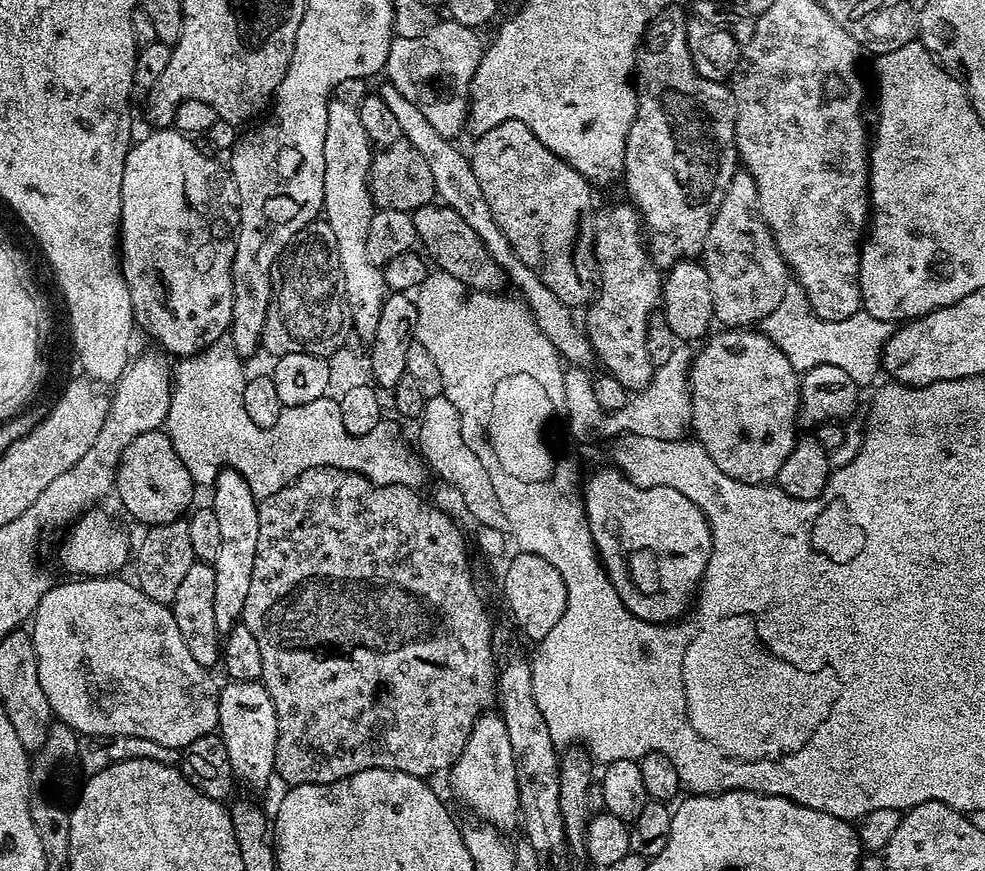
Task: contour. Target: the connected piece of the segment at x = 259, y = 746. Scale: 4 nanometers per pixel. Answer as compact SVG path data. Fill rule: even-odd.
M242 680L228 682L219 689L218 734L230 750L230 766L237 781L248 788L264 788L274 780L276 747L278 746L278 718L274 702L263 683Z

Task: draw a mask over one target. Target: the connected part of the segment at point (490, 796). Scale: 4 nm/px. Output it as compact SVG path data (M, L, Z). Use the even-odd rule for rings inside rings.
M485 714L476 719L468 745L450 769L452 792L472 811L473 817L485 820L495 828L512 830L520 820L520 795L514 750L510 750L510 737L506 734L504 719L498 714Z

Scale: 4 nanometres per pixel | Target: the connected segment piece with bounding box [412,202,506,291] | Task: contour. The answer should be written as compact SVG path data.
M433 202L416 208L412 213L417 239L426 246L427 250L435 256L437 269L452 278L457 278L468 288L480 291L499 289L505 283L505 275L494 262L484 242L480 240L475 230L465 220L448 206Z

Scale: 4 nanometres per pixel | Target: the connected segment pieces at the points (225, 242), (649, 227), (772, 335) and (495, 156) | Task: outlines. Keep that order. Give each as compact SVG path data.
M166 127L149 133L141 140L139 137L126 154L120 195L118 255L139 331L141 328L149 332L169 357L195 356L232 326L232 263L236 227L240 225L238 190L227 167L221 161L219 164L216 158L202 154L183 132Z
M657 19L648 25L644 35L640 37L640 46L636 50L636 67L634 80L638 85L638 99L636 102L636 117L630 126L630 134L626 138L626 154L624 155L624 174L622 184L628 187L627 199L631 201L642 221L642 232L646 237L648 254L653 264L661 270L667 270L679 260L690 260L699 257L704 251L706 234L710 234L710 222L714 222L714 214L718 206L722 206L722 198L730 186L733 174L738 171L738 157L736 155L736 118L735 108L732 105L732 94L727 83L719 84L710 78L702 78L702 74L696 72L694 62L690 58L688 49L688 25L682 19L664 20Z
M790 282L784 288L778 306L766 314L762 321L762 331L770 338L770 342L774 342L774 346L778 346L778 350L786 356L786 362L794 366L797 374L802 374L823 364L845 366L848 360L872 360L875 356L877 359L884 351L885 342L893 334L894 324L891 320L874 318L863 310L841 320L818 318L813 314L802 286Z
M507 120L483 129L470 151L474 175L487 205L518 256L569 306L587 305L597 287L594 279L593 185L574 166L554 154L526 126Z

